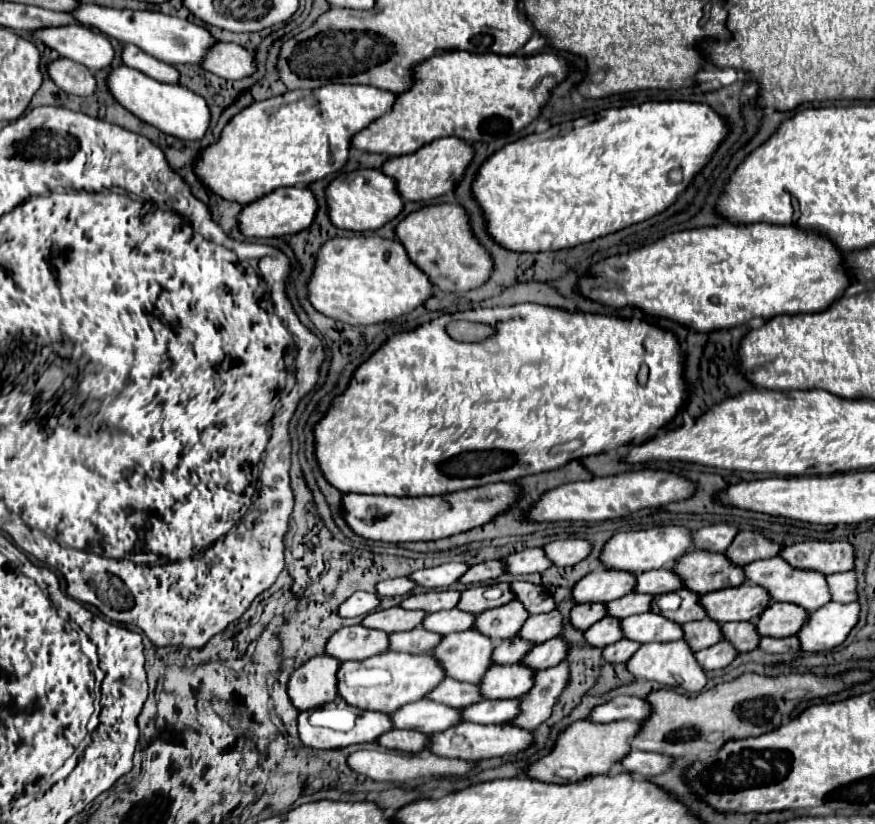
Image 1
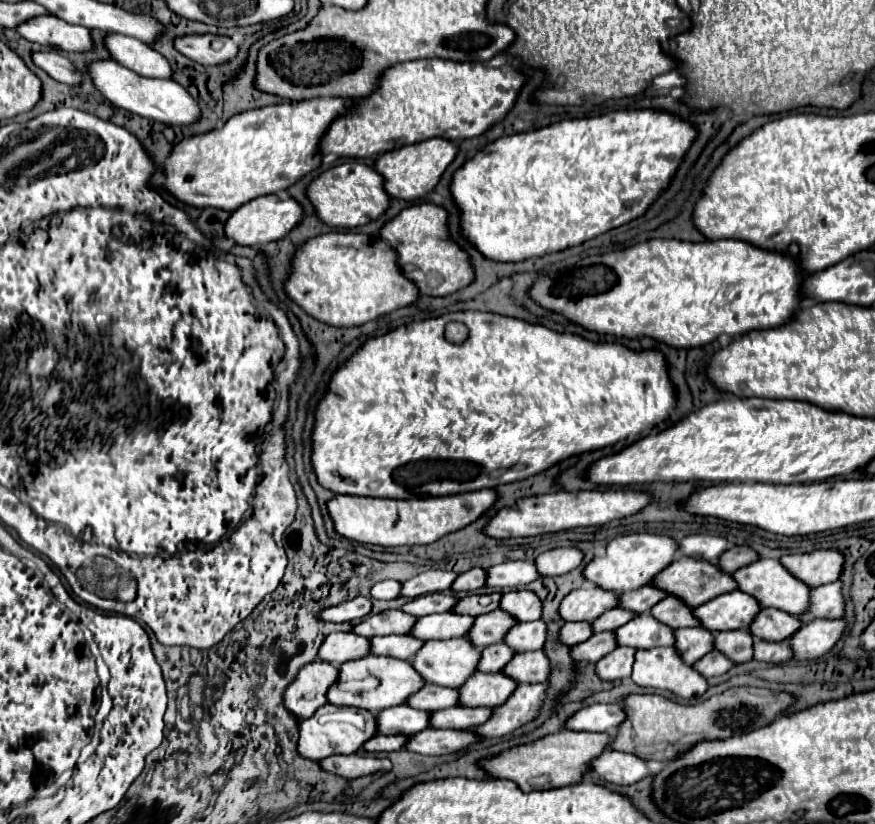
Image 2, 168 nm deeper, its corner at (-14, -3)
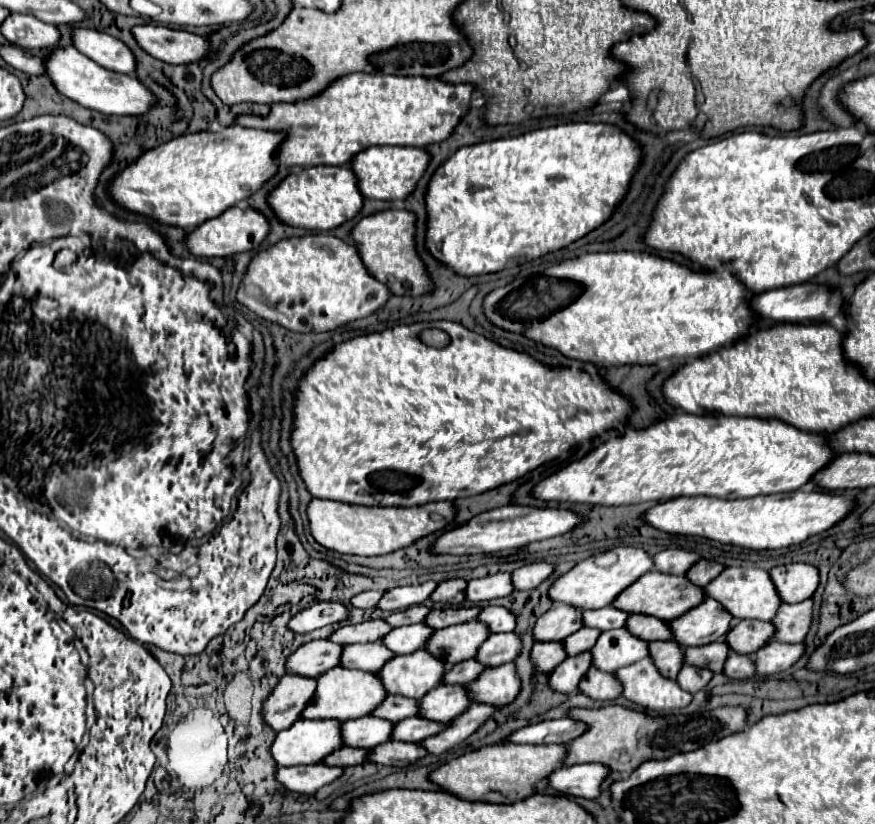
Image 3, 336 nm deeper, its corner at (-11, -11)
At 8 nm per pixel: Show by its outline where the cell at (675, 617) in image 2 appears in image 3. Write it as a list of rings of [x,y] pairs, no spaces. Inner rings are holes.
[[[641,613],[629,615],[627,629],[637,637],[645,637],[645,641],[673,639],[673,631],[671,631],[669,623],[653,617],[653,615],[641,615]]]

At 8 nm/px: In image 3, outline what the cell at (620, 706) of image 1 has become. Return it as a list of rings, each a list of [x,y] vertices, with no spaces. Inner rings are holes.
[[[555,719],[555,721],[541,721],[529,727],[515,731],[509,741],[511,743],[565,743],[569,745],[573,739],[581,737],[589,731],[589,725],[575,719]]]

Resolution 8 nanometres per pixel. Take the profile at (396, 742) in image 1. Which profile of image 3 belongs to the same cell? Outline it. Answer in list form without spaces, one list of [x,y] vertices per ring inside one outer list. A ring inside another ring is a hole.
[[[341,747],[339,751],[333,751],[329,757],[325,757],[323,763],[327,765],[337,765],[337,767],[349,767],[349,765],[359,765],[365,763],[369,757],[369,749],[353,749],[353,747]]]

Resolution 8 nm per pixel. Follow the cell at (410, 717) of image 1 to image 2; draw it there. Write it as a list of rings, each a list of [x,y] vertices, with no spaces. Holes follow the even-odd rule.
[[[408,705],[384,709],[376,715],[376,731],[380,735],[414,735],[428,727],[428,715]]]

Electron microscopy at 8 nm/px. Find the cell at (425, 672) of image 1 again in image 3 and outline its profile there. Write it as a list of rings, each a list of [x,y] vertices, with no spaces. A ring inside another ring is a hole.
[[[329,669],[329,673],[323,673],[317,677],[317,691],[313,695],[313,701],[307,703],[303,711],[303,719],[357,719],[371,715],[387,697],[387,689],[381,683],[381,677],[377,673],[367,673],[359,669]]]

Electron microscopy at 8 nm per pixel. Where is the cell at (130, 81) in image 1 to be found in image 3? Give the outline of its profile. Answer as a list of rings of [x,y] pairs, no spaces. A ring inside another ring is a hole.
[[[75,47],[55,49],[47,59],[47,77],[55,83],[57,91],[67,95],[69,99],[77,101],[79,105],[99,111],[103,115],[127,115],[127,117],[143,117],[157,105],[157,97],[137,79],[131,75],[121,75],[109,69],[103,69]]]

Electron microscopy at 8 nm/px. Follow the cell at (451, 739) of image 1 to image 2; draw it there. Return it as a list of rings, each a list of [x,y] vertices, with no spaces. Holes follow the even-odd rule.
[[[424,729],[424,733],[416,733],[408,737],[408,745],[404,745],[406,751],[420,753],[420,755],[446,755],[454,753],[470,743],[474,743],[478,737],[470,731],[452,731],[452,729]]]

